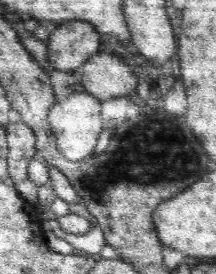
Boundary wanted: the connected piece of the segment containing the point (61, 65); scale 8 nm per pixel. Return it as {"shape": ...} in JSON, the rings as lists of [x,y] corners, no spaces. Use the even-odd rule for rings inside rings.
{"shape":[[[66,22],[49,36],[45,57],[51,70],[46,71],[72,72],[103,48],[99,33],[88,22]]]}

